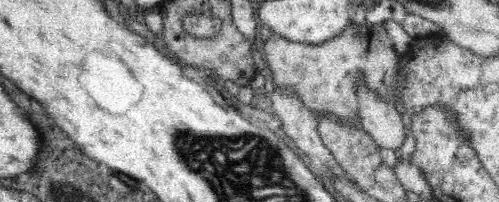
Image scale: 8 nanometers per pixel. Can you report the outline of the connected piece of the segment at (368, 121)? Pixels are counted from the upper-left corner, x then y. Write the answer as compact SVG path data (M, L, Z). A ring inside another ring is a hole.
M367 86L359 87L359 124L365 130L380 149L396 150L405 141L405 125L403 125L401 108L392 103L387 103L385 98L378 97L377 93L369 90Z

